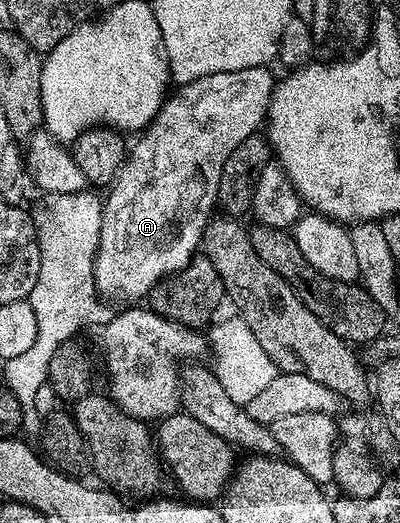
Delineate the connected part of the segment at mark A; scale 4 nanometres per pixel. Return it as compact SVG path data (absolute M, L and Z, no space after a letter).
M253 67L252 69L240 69L232 73L212 73L208 77L200 77L191 83L183 83L177 88L178 95L171 94L163 102L158 115L150 122L149 127L145 128L137 136L138 144L131 146L128 151L128 158L118 170L117 176L109 188L110 196L105 196L102 205L102 228L98 238L98 252L94 258L94 285L97 294L103 300L115 301L114 299L134 299L130 301L142 301L149 296L150 291L161 279L167 275L174 275L177 271L183 271L190 260L194 258L202 242L202 234L206 224L212 218L212 212L215 210L218 201L218 186L220 185L220 169L224 169L224 161L228 161L228 153L240 145L248 136L255 134L263 126L266 113L270 110L270 98L276 86L275 76L269 75L266 67Z

